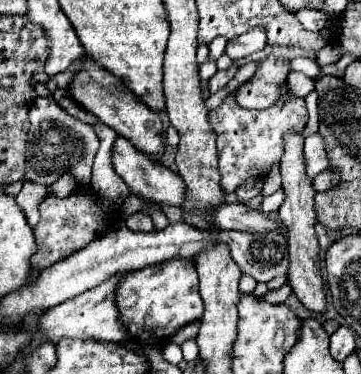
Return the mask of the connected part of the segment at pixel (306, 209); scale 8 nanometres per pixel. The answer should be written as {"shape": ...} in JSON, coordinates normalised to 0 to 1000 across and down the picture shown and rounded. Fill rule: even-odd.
{"shape":[[[792,356],[787,361],[787,409],[776,425],[776,468],[781,468],[781,505],[792,516],[792,532],[776,553],[776,586],[798,612],[798,757],[814,778],[814,789],[831,799],[831,810],[870,832],[898,842],[909,832],[903,821],[903,783],[898,783],[898,746],[886,725],[886,660],[870,623],[875,602],[875,564],[870,564],[870,521],[864,479],[848,468],[848,425],[842,425],[842,366],[837,356]]]}

